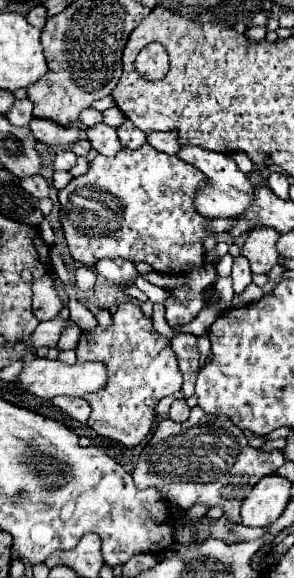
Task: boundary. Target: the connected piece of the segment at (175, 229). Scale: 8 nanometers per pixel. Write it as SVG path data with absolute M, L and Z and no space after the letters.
M145 144L137 150L123 148L117 156L97 156L91 162L87 174L73 178L63 190L59 190L61 202L61 226L71 256L85 264L95 266L103 258L125 258L131 262L147 262L155 272L167 276L185 276L205 264L203 240L211 234L207 226L211 218L199 214L193 206L199 188L207 186L207 178L191 164L181 162L177 156L155 150Z

